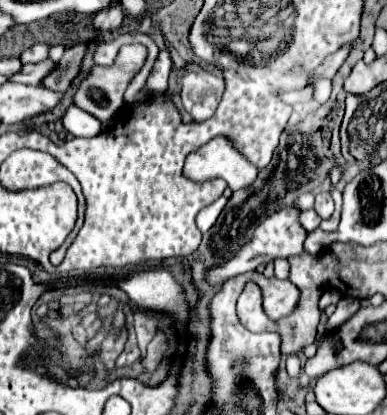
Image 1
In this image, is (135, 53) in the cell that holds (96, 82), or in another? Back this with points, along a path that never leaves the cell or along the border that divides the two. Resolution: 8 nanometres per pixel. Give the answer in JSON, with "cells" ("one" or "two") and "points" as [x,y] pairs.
{"cells":"one","points":[[118,74]]}

